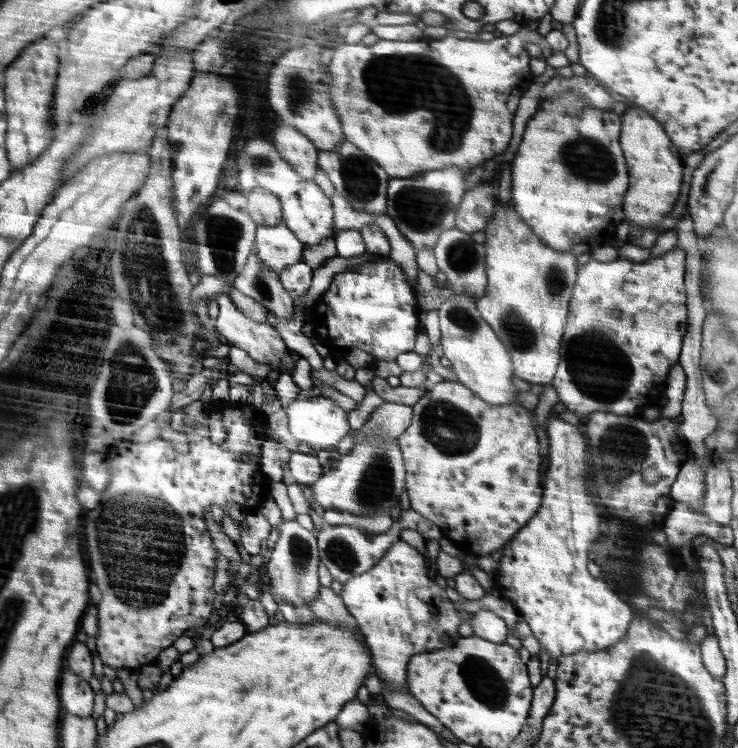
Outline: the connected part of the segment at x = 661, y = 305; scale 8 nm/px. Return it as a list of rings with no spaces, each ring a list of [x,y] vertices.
[[[677,245],[672,250],[665,252],[662,256],[646,261],[633,262],[625,258],[617,258],[610,262],[600,262],[590,259],[587,264],[580,266],[578,270],[578,280],[574,284],[574,294],[570,302],[570,314],[566,321],[565,331],[560,343],[560,367],[559,373],[552,380],[552,387],[556,389],[560,399],[560,410],[570,410],[580,418],[584,414],[593,412],[610,412],[612,414],[632,414],[638,406],[646,408],[661,408],[666,391],[666,374],[670,366],[676,365],[684,334],[686,332],[686,291],[684,290],[684,275],[686,274],[686,250]]]

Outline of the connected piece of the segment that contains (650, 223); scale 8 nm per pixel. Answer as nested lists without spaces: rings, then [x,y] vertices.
[[[628,106],[622,114],[623,130],[620,132],[620,144],[623,147],[623,155],[627,169],[630,171],[630,188],[628,188],[628,200],[624,200],[624,216],[628,222],[636,228],[650,228],[659,234],[658,224],[672,212],[676,200],[680,198],[682,188],[682,160],[678,158],[678,150],[667,135],[663,125],[644,112],[632,110]]]

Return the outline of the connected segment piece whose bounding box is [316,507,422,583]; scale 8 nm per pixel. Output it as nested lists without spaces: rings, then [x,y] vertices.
[[[410,507],[407,511],[400,513],[398,521],[394,521],[388,531],[380,534],[374,534],[370,530],[366,530],[364,525],[360,524],[356,524],[356,526],[350,526],[348,524],[325,524],[316,537],[320,560],[330,571],[333,580],[347,583],[348,580],[354,579],[355,576],[362,575],[364,572],[370,571],[372,567],[376,566],[379,560],[387,554],[387,551],[400,540],[400,532],[404,528],[416,530],[420,520],[422,520],[422,515],[420,516],[420,513],[418,514],[418,512]]]

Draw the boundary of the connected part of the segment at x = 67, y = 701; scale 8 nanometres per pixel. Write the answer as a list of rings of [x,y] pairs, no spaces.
[[[68,672],[64,682],[64,706],[68,708],[68,712],[84,718],[92,714],[92,704],[94,704],[94,694],[92,688],[88,686],[88,681]]]

